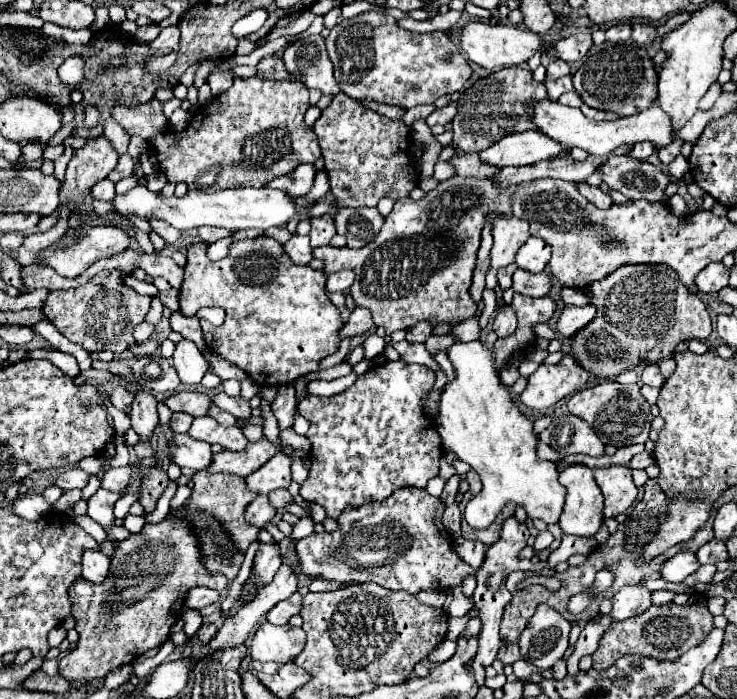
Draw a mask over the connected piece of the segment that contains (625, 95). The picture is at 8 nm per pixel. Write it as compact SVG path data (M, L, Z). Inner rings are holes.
M632 43L612 45L596 51L572 75L572 81L574 81L576 93L588 107L594 107L600 111L612 111L612 113L618 113L620 117L636 115L648 109L658 95L656 67L652 65L646 49Z

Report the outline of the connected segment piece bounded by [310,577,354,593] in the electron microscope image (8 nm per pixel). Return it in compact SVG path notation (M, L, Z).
M315 578L310 583L310 592L317 593L317 592L324 592L324 591L336 591L336 589L340 589L346 586L354 584L353 582L347 584L340 584L337 582L327 581L322 578Z

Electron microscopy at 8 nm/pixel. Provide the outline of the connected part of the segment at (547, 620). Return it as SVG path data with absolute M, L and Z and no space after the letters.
M538 605L534 617L522 631L518 645L524 661L540 669L550 669L568 649L570 623L548 605Z

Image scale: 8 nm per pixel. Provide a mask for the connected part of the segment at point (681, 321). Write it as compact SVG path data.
M626 265L604 277L602 281L596 281L588 287L592 293L592 303L598 309L598 317L582 329L582 333L574 335L572 343L572 355L576 361L586 367L596 377L610 377L620 375L626 369L634 369L634 365L642 365L644 361L660 361L672 355L678 343L692 341L692 339L708 339L712 331L712 321L708 307L700 301L698 295L692 295L688 287L682 285L676 271L668 265Z

